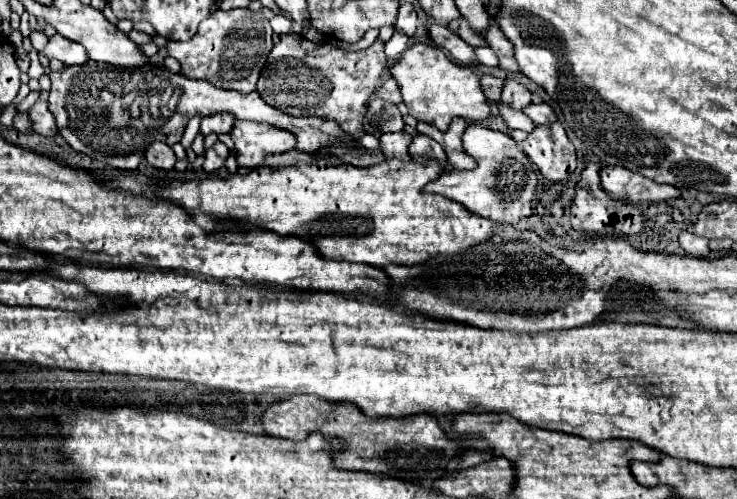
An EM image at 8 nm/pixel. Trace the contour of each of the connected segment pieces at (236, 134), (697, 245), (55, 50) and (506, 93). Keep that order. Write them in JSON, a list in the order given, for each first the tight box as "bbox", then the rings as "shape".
[{"bbox":[231,121,297,169],"shape":[[[235,121],[231,137],[239,151],[237,161],[247,169],[257,169],[263,165],[267,155],[281,155],[295,149],[297,145],[293,133],[255,121]]]},{"bbox":[679,231,709,257],"shape":[[[681,231],[679,245],[685,249],[687,255],[693,255],[693,257],[707,257],[709,255],[709,241],[705,237],[695,235],[695,233]]]},{"bbox":[43,35,89,65],"shape":[[[53,35],[49,39],[47,47],[43,49],[43,55],[47,59],[59,59],[65,65],[85,65],[89,61],[89,55],[83,45],[69,41],[61,35]]]},{"bbox":[501,79,531,109],"shape":[[[505,79],[505,87],[503,87],[503,95],[501,101],[511,107],[511,109],[525,109],[531,103],[531,91],[527,91],[521,83],[517,83],[515,79]]]}]

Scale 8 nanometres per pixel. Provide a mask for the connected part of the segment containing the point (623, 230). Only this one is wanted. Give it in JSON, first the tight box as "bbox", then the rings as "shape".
{"bbox":[571,163,643,235],"shape":[[[589,163],[581,171],[581,179],[575,185],[575,199],[571,203],[571,225],[577,231],[587,233],[617,233],[617,235],[635,235],[643,229],[643,217],[641,211],[625,201],[615,201],[611,195],[607,195],[599,185],[599,169],[601,163]]]}

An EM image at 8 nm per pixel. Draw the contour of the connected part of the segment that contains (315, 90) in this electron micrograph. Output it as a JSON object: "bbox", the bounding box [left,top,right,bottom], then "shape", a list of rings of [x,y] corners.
{"bbox":[257,35,387,139],"shape":[[[281,35],[281,41],[267,57],[257,91],[265,103],[283,113],[293,117],[331,119],[343,131],[361,139],[365,135],[361,119],[385,69],[387,57],[383,53],[383,41],[379,39],[365,51],[349,53],[331,43],[311,43],[297,35]]]}

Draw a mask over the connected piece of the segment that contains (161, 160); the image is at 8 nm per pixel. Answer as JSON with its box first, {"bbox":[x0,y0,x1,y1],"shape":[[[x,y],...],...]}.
{"bbox":[145,143,177,173],"shape":[[[151,143],[149,151],[145,151],[145,159],[157,171],[165,171],[165,173],[173,171],[173,165],[177,161],[173,149],[167,143]]]}

